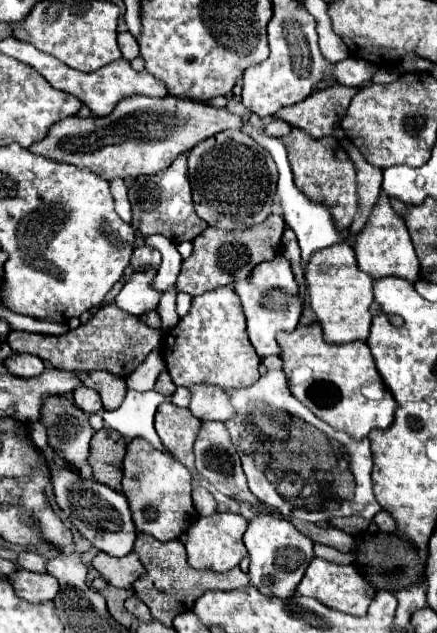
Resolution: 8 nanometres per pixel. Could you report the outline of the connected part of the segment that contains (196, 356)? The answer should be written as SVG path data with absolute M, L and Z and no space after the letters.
M232 285L192 297L190 311L178 321L176 327L164 333L162 343L166 347L160 347L160 351L176 385L190 387L194 383L210 383L222 389L236 389L250 387L260 377L260 357L248 341L246 319Z

